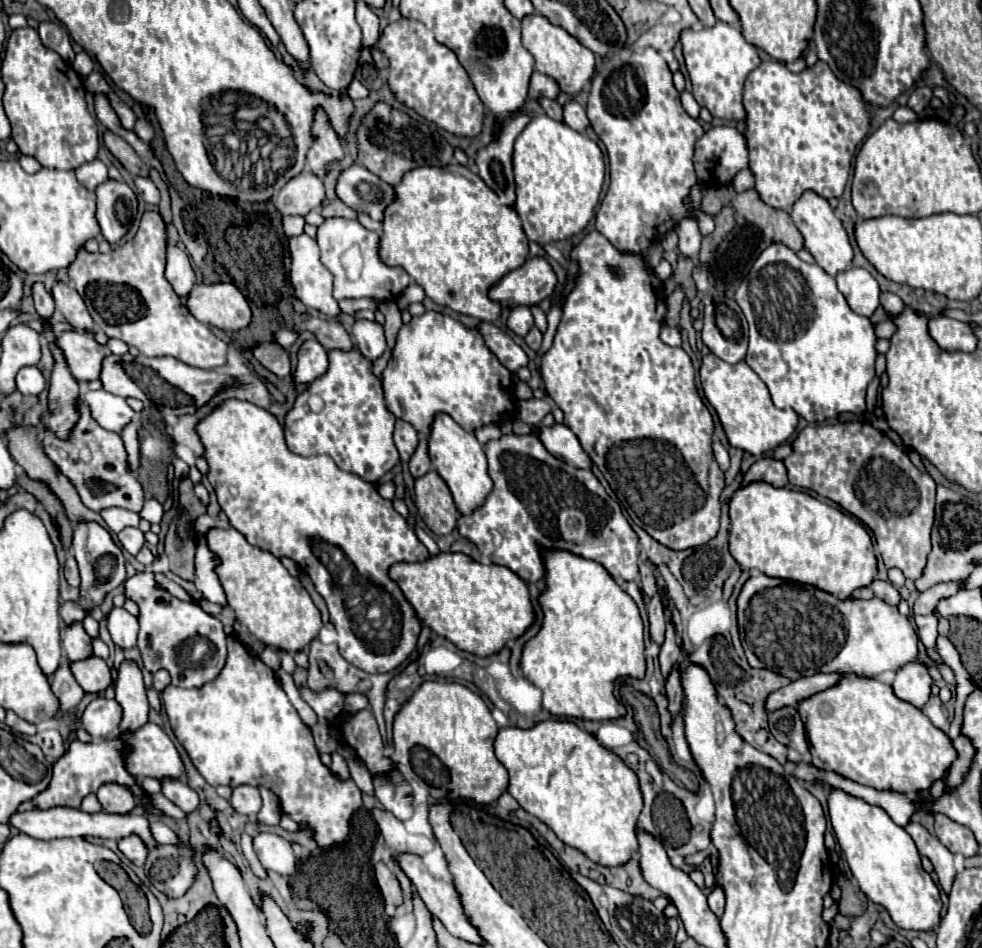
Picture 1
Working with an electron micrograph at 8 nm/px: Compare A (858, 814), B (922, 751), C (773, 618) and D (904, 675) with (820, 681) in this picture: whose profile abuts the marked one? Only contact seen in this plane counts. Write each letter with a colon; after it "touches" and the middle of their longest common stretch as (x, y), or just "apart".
A: apart
B: touches (822, 691)
C: touches (820, 673)
D: apart

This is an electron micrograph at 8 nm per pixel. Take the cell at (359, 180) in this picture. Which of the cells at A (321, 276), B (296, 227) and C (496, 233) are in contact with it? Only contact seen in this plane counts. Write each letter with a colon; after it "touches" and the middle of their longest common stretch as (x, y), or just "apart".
A: apart
B: apart
C: touches (389, 204)

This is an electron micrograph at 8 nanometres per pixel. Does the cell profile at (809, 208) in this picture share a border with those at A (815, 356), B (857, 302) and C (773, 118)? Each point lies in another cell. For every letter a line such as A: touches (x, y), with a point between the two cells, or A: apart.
A: touches (824, 270)
B: touches (844, 269)
C: touches (815, 193)

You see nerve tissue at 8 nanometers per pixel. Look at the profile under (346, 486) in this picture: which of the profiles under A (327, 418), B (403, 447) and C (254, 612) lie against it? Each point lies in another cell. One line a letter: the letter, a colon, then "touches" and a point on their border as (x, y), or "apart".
A: touches (325, 455)
B: apart
C: touches (254, 545)

